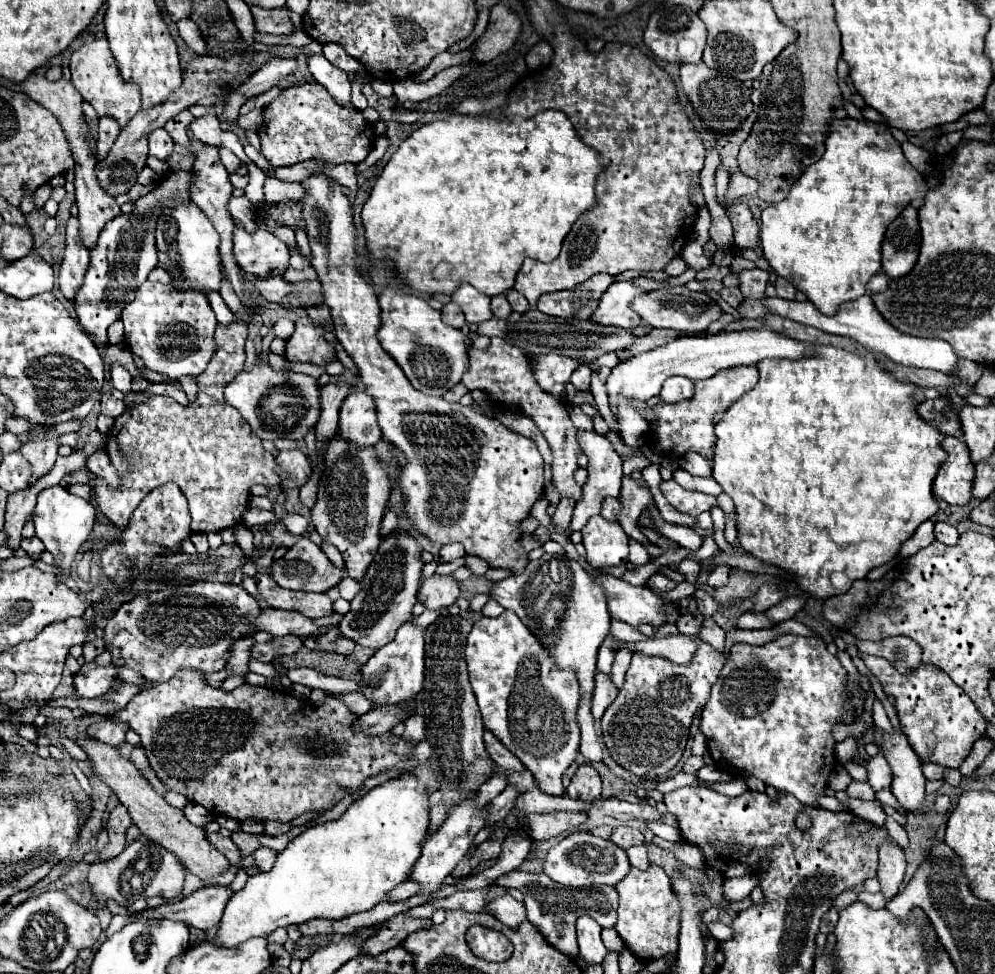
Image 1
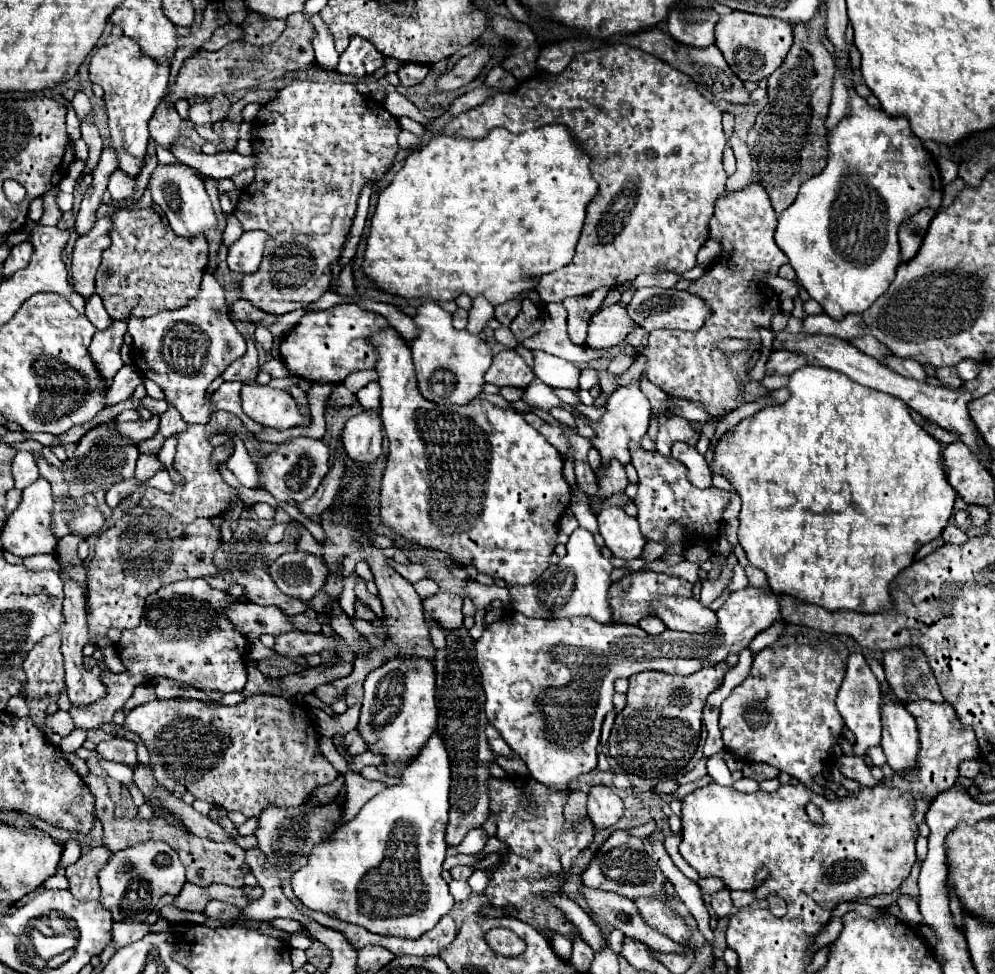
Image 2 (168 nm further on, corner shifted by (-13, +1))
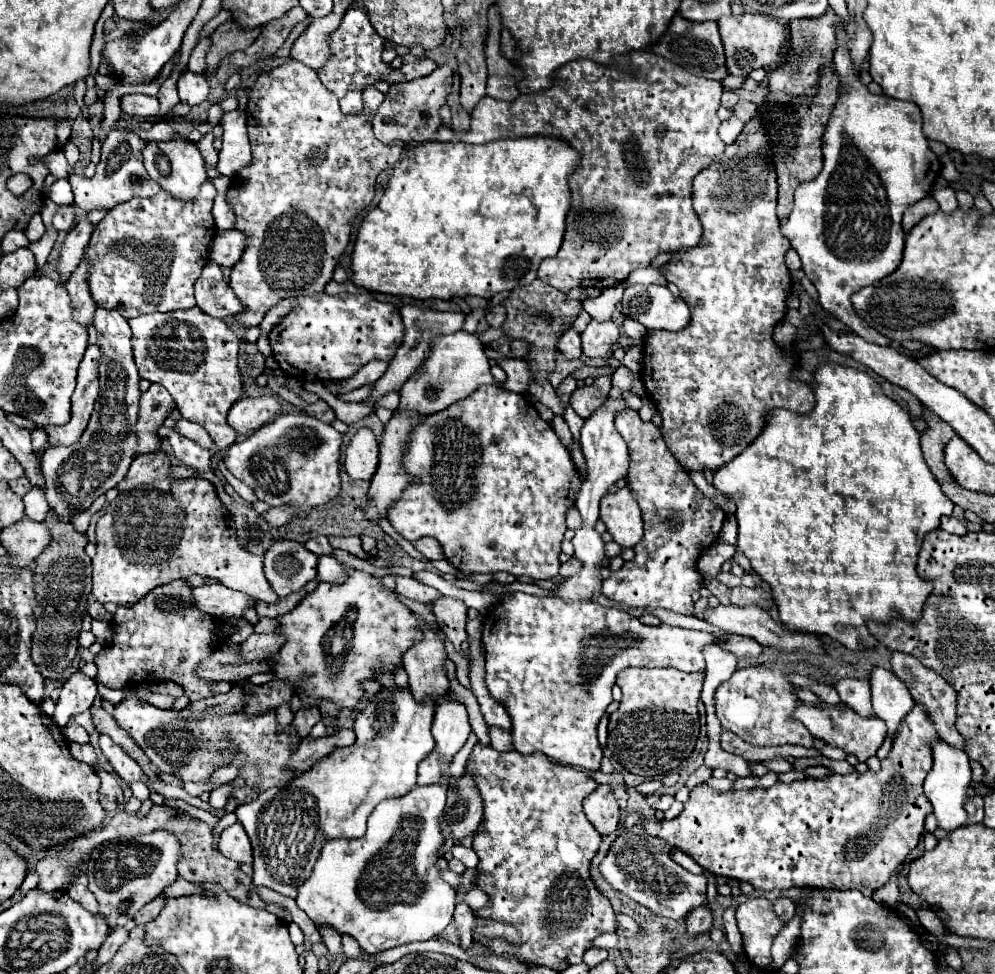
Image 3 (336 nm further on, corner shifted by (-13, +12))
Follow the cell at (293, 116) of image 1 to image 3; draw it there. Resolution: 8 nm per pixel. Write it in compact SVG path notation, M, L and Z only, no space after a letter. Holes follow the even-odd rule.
M298 61L262 73L252 87L246 107L252 163L232 177L226 193L236 213L236 229L248 235L248 247L230 273L230 287L248 307L244 313L236 315L236 323L246 327L258 325L270 307L278 305L282 299L324 291L350 241L352 223L374 197L376 177L380 171L400 161L404 143L396 141L384 145L372 131L372 117L384 103L384 95L370 85L362 91L362 101L364 107L358 115L344 115L336 95L322 85L318 73Z

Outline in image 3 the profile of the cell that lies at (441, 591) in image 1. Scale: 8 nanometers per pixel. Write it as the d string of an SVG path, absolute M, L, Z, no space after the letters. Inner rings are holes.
M438 597L432 603L432 613L442 629L442 633L452 641L458 653L468 649L468 635L466 635L466 605L454 597Z

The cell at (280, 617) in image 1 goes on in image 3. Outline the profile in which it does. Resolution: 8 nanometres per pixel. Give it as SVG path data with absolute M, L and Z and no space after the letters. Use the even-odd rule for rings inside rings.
M206 583L194 589L194 601L206 613L212 613L218 619L236 617L240 619L248 607L256 607L258 599L248 597L246 593L224 587L222 583Z

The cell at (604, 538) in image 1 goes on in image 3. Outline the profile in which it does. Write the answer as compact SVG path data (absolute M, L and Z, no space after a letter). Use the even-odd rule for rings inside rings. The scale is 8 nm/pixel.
M629 486L608 493L600 503L600 519L622 547L634 547L642 539L642 515Z

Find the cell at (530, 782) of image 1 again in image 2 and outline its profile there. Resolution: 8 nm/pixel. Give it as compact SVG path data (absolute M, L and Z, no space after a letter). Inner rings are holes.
M468 628L446 632L446 648L436 652L436 704L438 704L438 734L442 736L452 764L452 790L450 790L450 822L446 828L448 846L458 846L464 836L480 828L488 818L488 776L494 754L488 746L484 726L484 690L476 664L474 642Z

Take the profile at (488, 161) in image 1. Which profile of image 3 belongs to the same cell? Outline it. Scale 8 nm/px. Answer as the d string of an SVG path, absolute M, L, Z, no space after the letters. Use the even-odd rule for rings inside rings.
M552 135L504 137L504 139L494 139L482 145L468 145L462 141L446 141L446 143L432 141L432 143L410 147L406 157L400 159L398 169L394 169L380 203L362 221L362 227L358 231L358 239L354 245L354 253L352 253L352 271L354 271L352 281L358 287L364 287L368 291L408 295L414 299L430 299L430 297L450 299L450 297L464 297L464 295L478 295L478 297L490 299L492 295L500 291L512 291L520 285L532 283L536 279L538 265L548 257L556 257L562 245L564 231L566 231L566 215L572 203L568 177L578 169L578 165L580 165L580 153L572 145L564 143L560 137L552 137Z

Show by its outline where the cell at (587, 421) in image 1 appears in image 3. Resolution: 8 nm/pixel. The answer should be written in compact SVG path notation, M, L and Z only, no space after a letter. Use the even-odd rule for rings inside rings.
M500 353L494 355L494 359L498 361L498 365L506 371L508 379L504 381L504 387L516 393L526 393L530 379L532 379L532 371L528 369L528 363L522 359L508 359Z

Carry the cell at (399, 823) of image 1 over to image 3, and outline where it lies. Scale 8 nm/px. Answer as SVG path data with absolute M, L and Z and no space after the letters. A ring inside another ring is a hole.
M442 701L436 707L432 735L436 741L436 751L440 753L440 781L428 787L414 787L402 797L382 801L372 815L368 817L368 831L360 839L330 839L320 849L320 855L314 863L310 877L298 887L296 903L310 917L320 915L320 923L334 925L338 933L348 933L356 937L362 951L380 953L410 941L428 941L440 933L444 933L446 925L452 919L456 905L456 889L448 885L436 861L440 859L440 851L444 849L444 837L440 831L440 815L446 805L448 791L448 767L454 755L464 747L470 735L470 723L466 707L458 701Z

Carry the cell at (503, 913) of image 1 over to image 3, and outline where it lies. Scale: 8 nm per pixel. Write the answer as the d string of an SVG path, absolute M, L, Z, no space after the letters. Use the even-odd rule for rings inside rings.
M478 887L470 889L466 895L458 895L456 899L458 899L458 901L468 903L474 911L476 911L476 909L480 909L480 907L486 907L486 903L488 903L488 895L484 895L484 891L480 891Z

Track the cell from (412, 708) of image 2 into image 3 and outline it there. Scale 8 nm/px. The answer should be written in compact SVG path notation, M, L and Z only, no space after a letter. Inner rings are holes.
M382 687L358 711L354 723L356 743L352 747L336 749L328 759L324 757L324 761L320 761L316 767L296 777L296 781L290 781L288 787L272 787L260 793L258 799L254 799L252 803L240 805L236 809L236 815L238 821L244 825L254 849L254 885L264 885L294 899L298 885L302 885L302 879L308 877L308 873L312 871L312 865L324 841L336 837L362 837L366 833L366 819L380 801L408 793L416 785L418 763L434 751L434 737L430 733L434 709L436 703L430 695L426 695L422 701L416 701L408 687Z

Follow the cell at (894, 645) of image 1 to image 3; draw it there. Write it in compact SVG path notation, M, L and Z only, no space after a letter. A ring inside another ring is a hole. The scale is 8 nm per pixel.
M894 651L890 663L892 663L892 673L908 687L910 695L914 697L914 701L916 701L916 703L924 703L924 705L928 707L930 719L934 721L934 725L936 725L940 737L942 737L948 745L952 745L952 747L964 751L964 749L966 749L966 737L962 737L962 735L956 731L956 727L954 727L954 721L956 721L956 691L954 691L954 687L952 687L944 677L940 677L940 675L934 673L932 669L924 667L914 655Z

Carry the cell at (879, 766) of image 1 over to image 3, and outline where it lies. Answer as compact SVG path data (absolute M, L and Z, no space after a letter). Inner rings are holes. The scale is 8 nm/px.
M800 703L794 717L800 719L800 723L804 723L806 729L812 731L814 737L824 739L826 743L830 743L834 747L842 747L846 753L854 753L860 761L866 761L868 757L876 755L878 747L882 745L882 741L886 737L886 725L878 717L864 719L864 717L852 713L852 709L848 709L846 705L840 705L840 707L830 707L830 705L812 707L812 705Z

